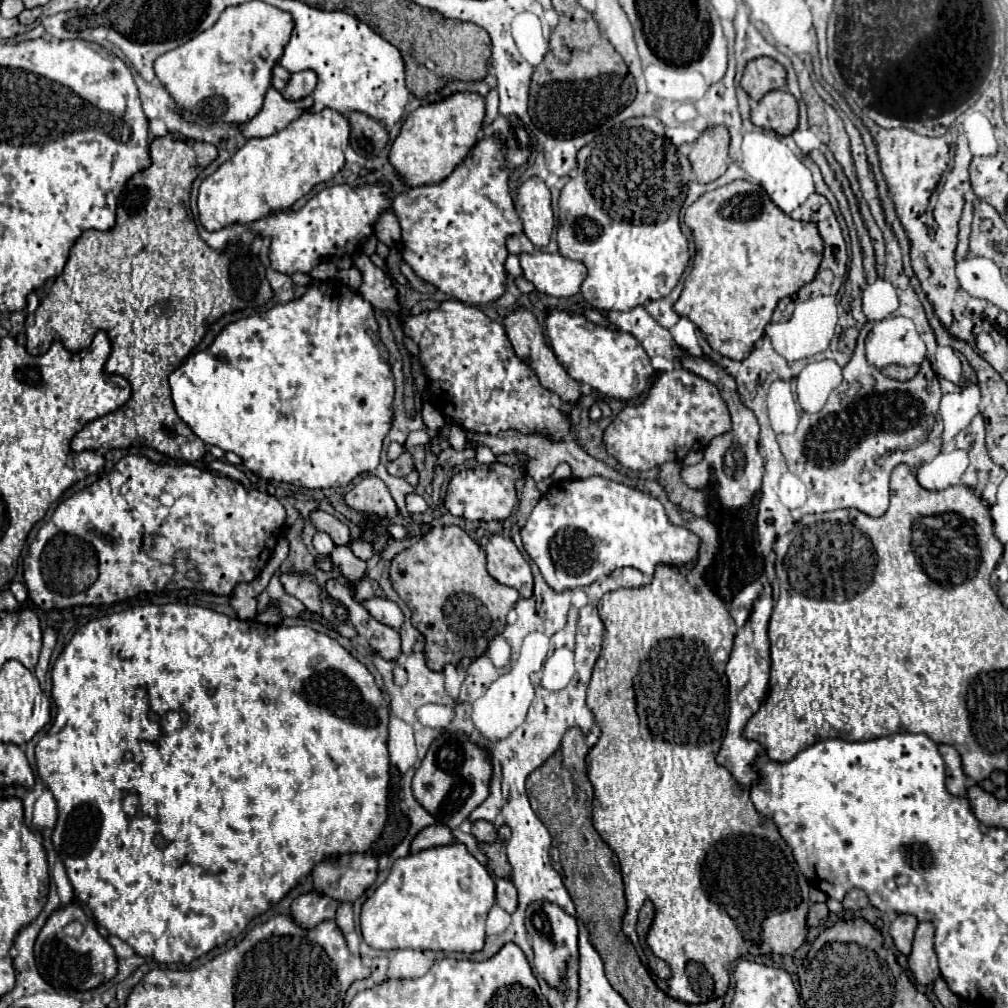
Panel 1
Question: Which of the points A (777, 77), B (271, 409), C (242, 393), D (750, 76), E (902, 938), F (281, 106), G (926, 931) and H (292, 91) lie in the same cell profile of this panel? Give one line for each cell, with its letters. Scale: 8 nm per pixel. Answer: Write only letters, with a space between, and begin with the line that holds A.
A D
B C
E
F
G
H

